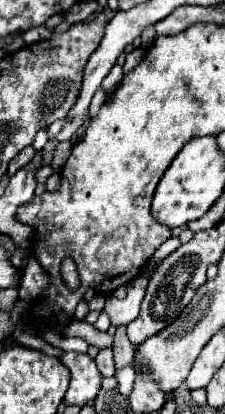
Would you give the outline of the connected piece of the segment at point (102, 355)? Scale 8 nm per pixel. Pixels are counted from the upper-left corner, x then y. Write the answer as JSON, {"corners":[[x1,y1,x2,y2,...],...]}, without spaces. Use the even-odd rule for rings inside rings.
{"corners":[[101,348,97,358,95,358,95,364,97,364,97,368,99,368,99,372,103,376,113,376,115,368,113,368,113,352,111,352,111,348]]}

